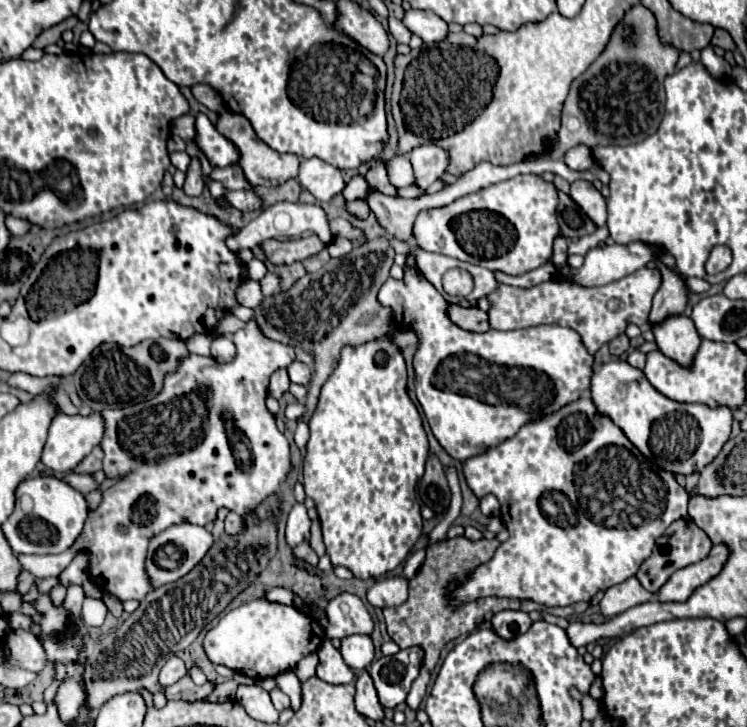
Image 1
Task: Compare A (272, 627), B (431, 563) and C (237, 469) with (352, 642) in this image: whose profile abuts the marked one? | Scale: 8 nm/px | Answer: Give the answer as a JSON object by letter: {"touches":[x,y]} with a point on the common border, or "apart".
{"A":"apart","B":"apart","C":"apart"}

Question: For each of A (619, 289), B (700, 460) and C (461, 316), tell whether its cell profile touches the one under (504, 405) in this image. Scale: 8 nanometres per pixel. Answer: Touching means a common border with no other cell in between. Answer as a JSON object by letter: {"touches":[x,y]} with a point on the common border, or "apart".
{"A":{"touches":[549,324]},"B":{"touches":[590,381]},"C":{"touches":[462,327]}}

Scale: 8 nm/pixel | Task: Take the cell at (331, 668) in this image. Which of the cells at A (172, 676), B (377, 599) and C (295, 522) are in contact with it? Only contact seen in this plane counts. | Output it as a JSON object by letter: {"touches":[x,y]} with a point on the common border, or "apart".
{"A":"apart","B":"apart","C":"apart"}

